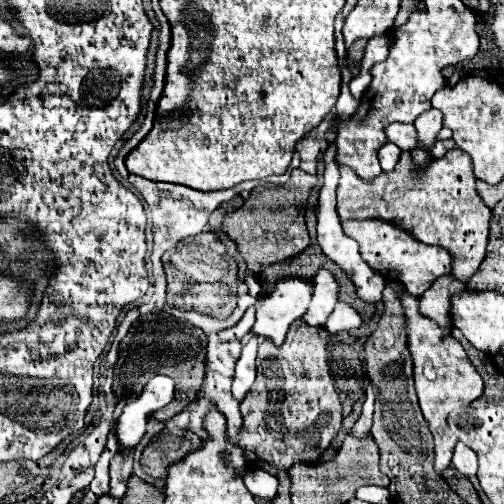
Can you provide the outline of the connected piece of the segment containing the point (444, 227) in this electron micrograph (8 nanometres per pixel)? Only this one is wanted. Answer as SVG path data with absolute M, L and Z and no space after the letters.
M457 146L425 168L415 168L411 154L401 152L395 170L381 172L371 184L343 168L337 188L337 212L341 220L383 220L405 230L423 244L445 248L451 254L451 276L463 284L469 282L485 258L491 210L475 190L471 158Z

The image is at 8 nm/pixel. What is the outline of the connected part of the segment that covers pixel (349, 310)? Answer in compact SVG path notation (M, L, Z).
M337 302L335 310L331 312L331 316L325 322L325 328L329 334L339 334L343 330L353 330L359 326L361 326L361 316L347 302Z

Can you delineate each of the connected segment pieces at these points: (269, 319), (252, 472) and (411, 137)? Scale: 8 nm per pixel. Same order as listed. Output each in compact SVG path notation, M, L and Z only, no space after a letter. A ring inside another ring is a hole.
M299 276L279 280L275 292L259 302L257 320L251 332L259 338L269 338L275 346L281 346L289 326L307 312L311 292L313 284Z
M249 468L247 474L243 474L245 486L253 492L253 496L261 496L267 500L273 500L277 494L277 478L265 470Z
M391 124L387 126L387 138L402 151L411 151L419 146L413 124Z

